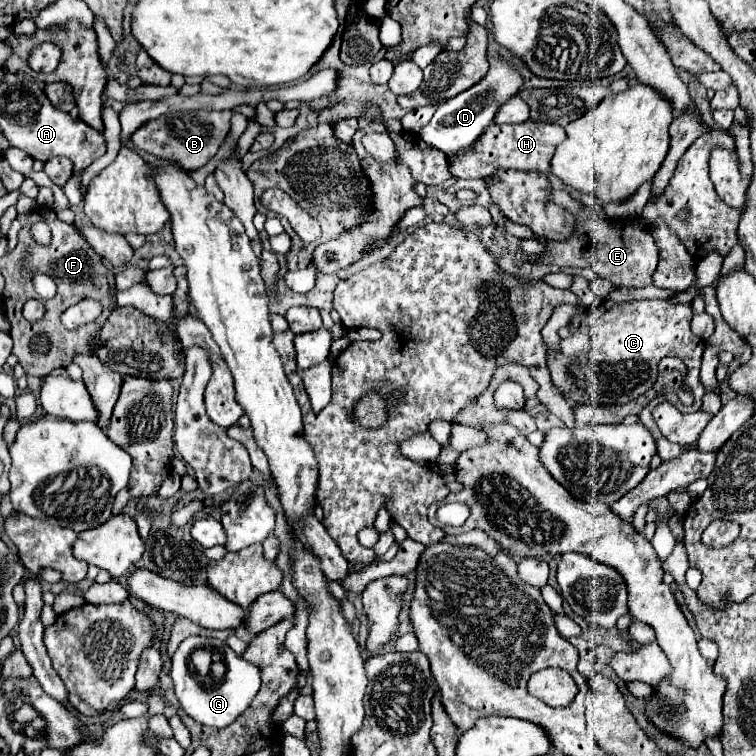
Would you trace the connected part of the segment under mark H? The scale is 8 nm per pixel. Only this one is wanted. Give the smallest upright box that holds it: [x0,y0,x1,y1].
[449,120,565,178]

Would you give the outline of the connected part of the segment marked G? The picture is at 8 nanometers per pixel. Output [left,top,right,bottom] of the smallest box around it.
[171,636,261,728]

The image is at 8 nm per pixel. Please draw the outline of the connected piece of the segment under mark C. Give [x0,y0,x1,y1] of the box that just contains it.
[547,298,705,404]

